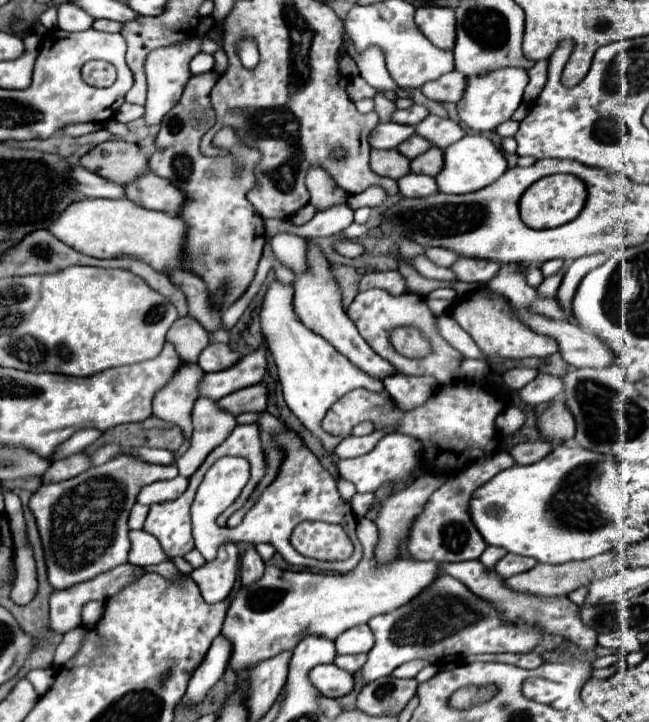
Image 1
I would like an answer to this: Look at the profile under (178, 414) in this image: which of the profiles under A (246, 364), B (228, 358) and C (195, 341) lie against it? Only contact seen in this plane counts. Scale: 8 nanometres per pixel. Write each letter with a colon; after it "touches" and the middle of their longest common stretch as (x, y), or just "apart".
A: touches (197, 384)
B: touches (200, 368)
C: touches (188, 362)

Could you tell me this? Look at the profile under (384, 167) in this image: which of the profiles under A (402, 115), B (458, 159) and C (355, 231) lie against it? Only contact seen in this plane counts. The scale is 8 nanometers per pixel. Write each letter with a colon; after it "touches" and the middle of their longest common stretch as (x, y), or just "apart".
A: apart
B: apart
C: apart

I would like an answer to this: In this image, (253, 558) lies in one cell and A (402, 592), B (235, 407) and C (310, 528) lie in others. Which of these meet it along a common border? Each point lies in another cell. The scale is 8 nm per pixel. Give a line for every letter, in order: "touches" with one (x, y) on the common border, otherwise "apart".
A: touches (259, 577)
B: apart
C: apart

